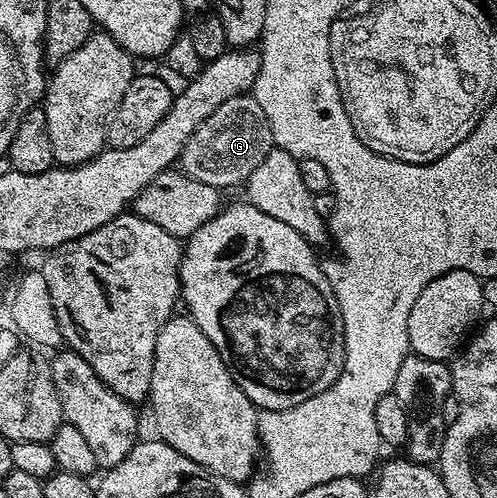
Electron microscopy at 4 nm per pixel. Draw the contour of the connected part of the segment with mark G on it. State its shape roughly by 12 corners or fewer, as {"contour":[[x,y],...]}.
{"contour":[[254,94],[229,97],[185,145],[205,185],[246,184],[276,146]]}

